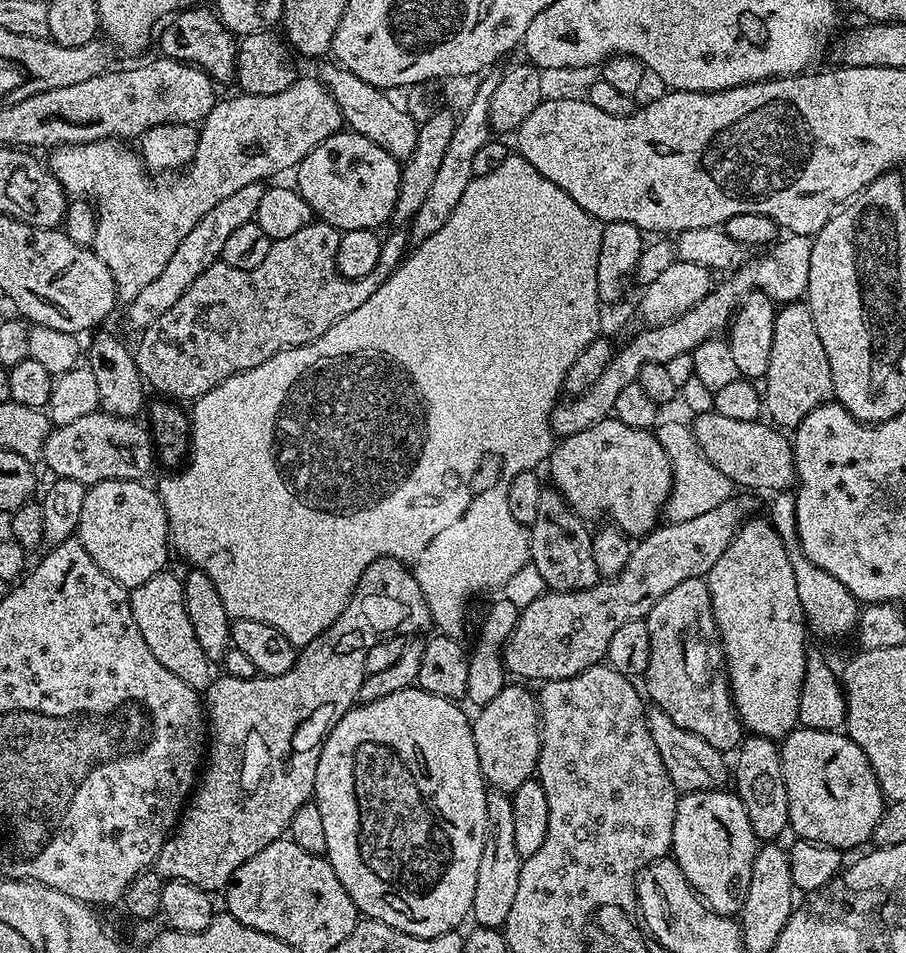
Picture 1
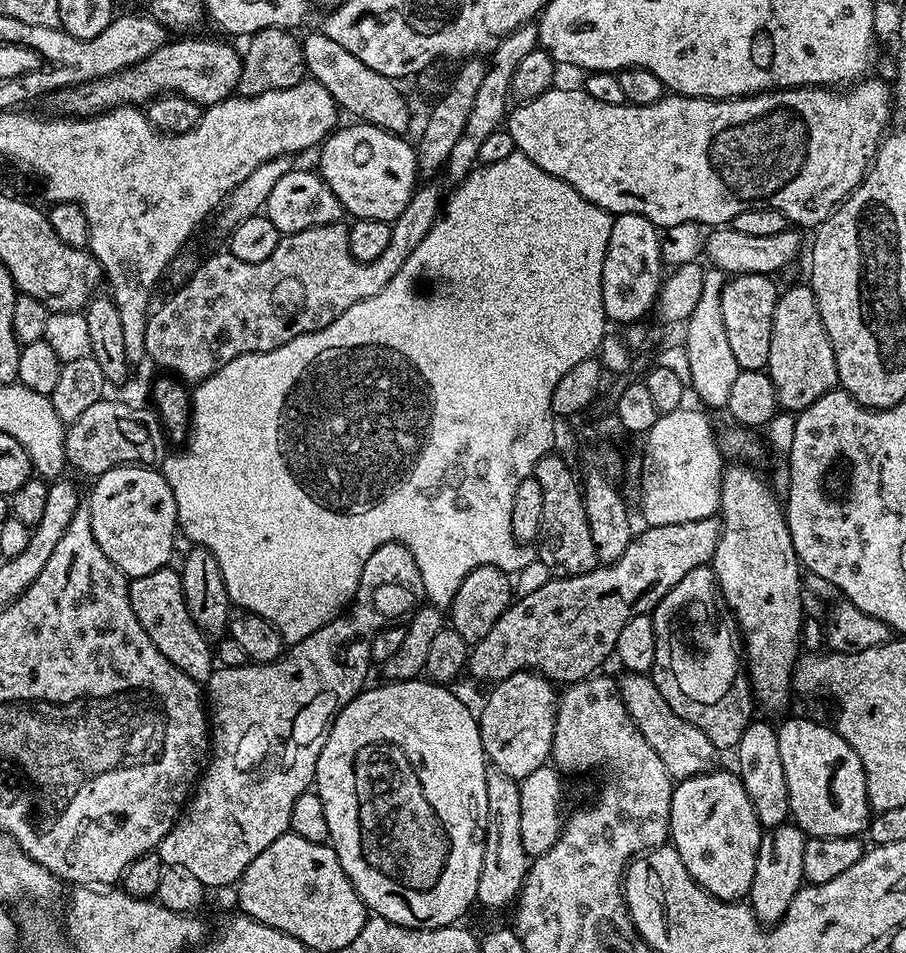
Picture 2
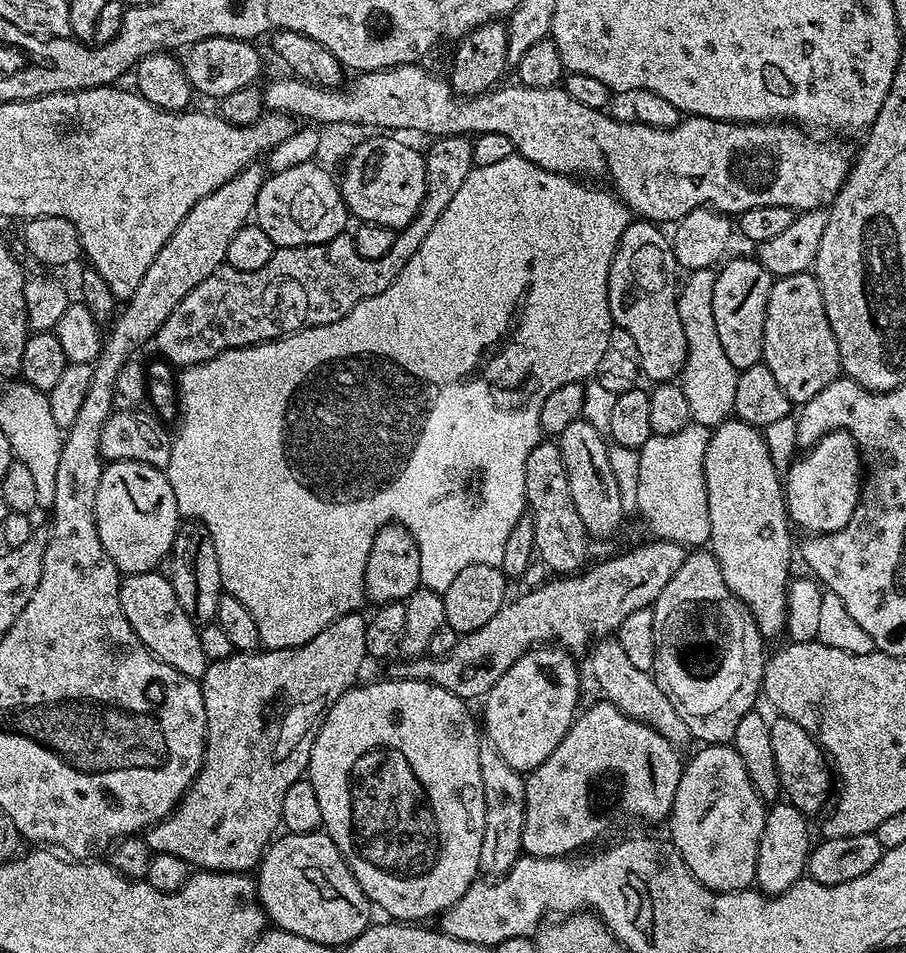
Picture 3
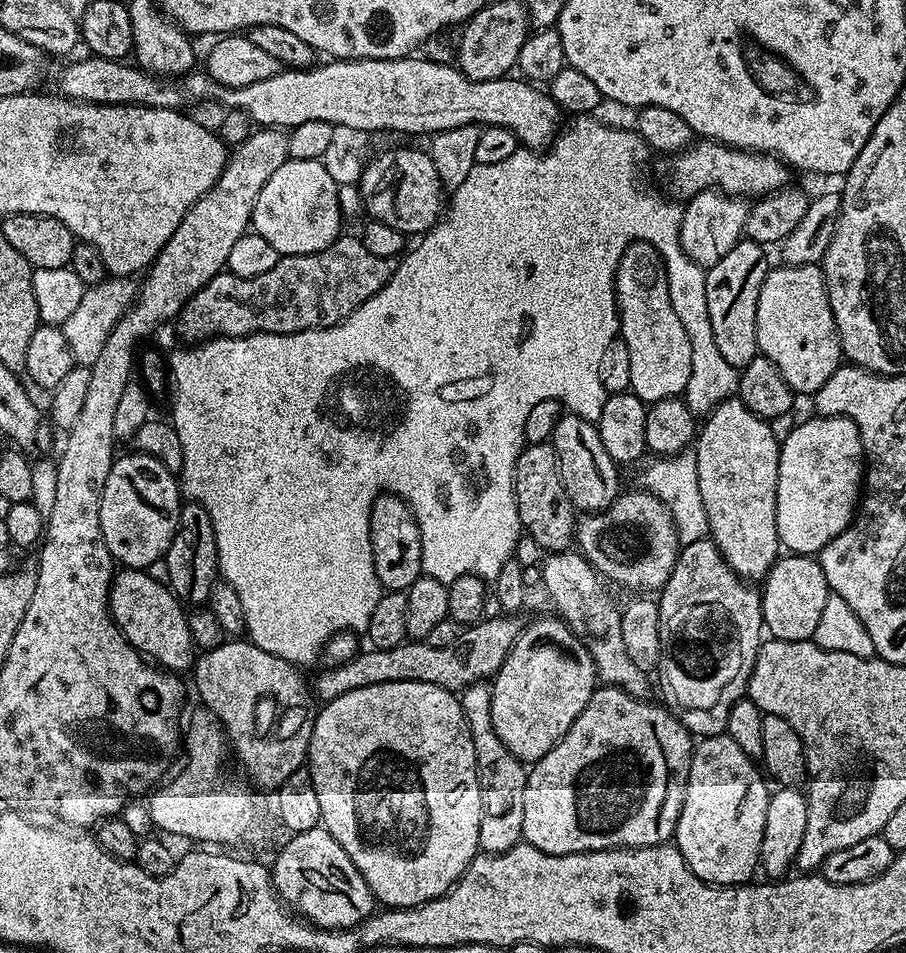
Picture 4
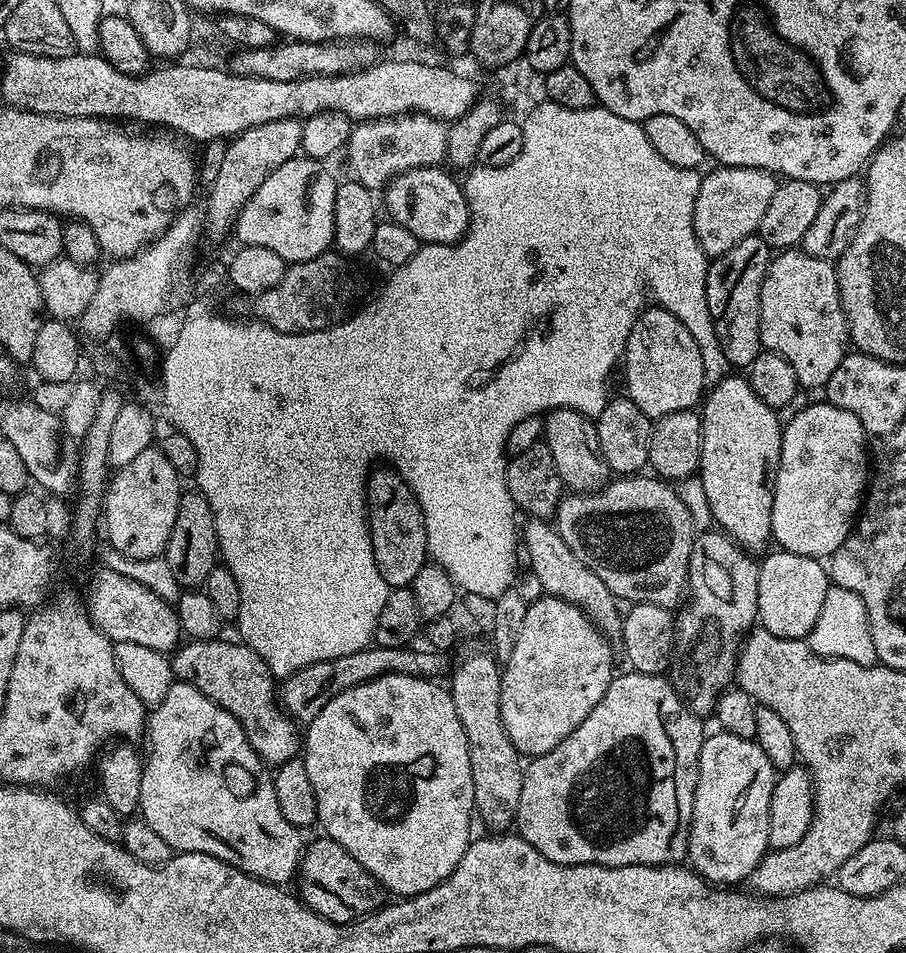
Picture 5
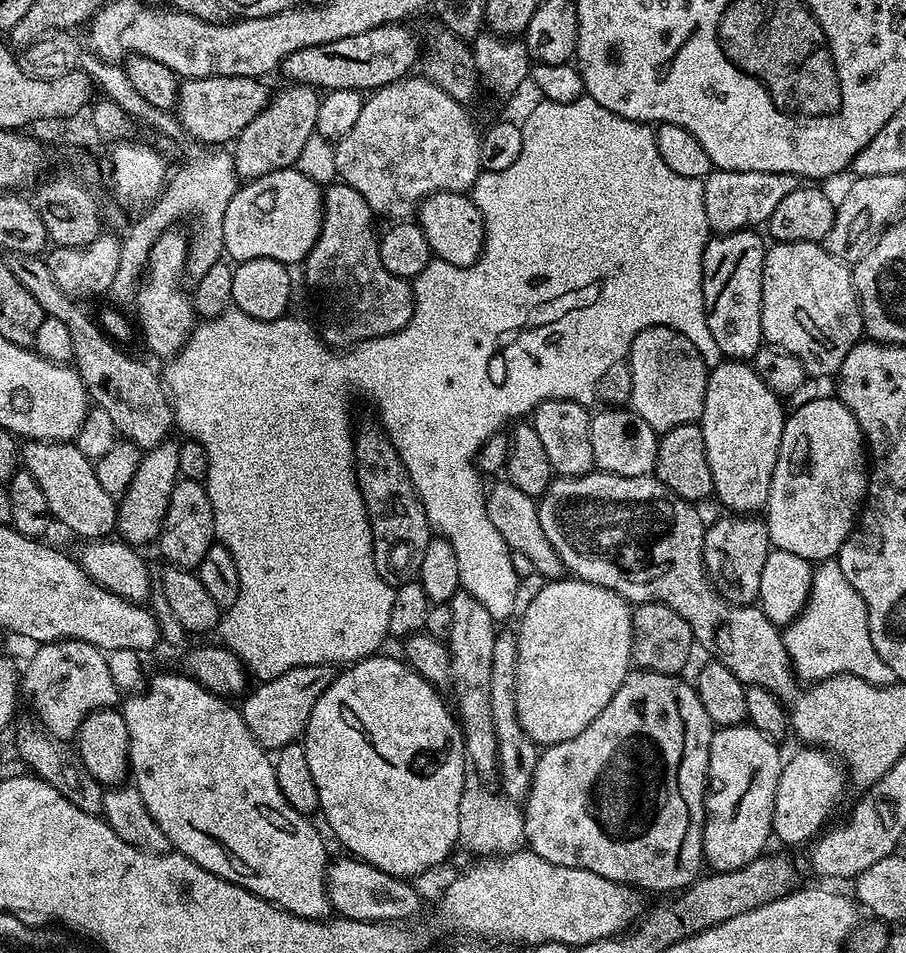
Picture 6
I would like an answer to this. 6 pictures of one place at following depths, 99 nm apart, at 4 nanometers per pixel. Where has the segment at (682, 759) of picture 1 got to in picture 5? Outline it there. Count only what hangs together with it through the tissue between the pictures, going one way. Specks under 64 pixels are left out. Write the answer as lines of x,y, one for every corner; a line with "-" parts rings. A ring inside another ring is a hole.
525,519
522,524
522,544
523,547
524,544
528,547
527,567
534,574
538,574
543,591
547,595
557,596
559,600
565,600
575,608
582,609
601,637
614,642
620,640
624,622
621,609
616,609
618,598
609,590
606,582
602,582
602,578
598,578
598,574
594,574
594,570
590,570
586,562
581,562
574,554
574,550
566,546
566,542
562,542
562,538
551,523
545,520

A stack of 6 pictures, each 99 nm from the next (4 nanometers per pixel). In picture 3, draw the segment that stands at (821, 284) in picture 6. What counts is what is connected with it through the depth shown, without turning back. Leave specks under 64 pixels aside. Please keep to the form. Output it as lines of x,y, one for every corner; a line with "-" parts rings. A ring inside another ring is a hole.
811,271
782,276
773,283
766,302
762,363
774,374
786,398
796,406
826,390
841,375
838,342
826,318
822,290

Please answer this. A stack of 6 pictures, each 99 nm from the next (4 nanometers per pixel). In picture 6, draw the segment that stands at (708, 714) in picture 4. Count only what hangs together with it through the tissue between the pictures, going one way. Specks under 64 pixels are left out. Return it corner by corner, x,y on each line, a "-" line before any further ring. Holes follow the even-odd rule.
720,514
713,525
705,527
702,542
704,570
716,591
732,604
752,604
757,599
762,568
769,551
768,525
759,515

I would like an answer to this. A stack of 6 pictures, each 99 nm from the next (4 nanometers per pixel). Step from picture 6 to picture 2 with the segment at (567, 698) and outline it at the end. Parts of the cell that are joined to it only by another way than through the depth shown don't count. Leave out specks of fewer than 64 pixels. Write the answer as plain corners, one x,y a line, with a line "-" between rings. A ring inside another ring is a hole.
531,670
513,672
493,688
496,689
489,694
484,709
478,712
484,755
495,771
519,782
549,763
558,692
553,681

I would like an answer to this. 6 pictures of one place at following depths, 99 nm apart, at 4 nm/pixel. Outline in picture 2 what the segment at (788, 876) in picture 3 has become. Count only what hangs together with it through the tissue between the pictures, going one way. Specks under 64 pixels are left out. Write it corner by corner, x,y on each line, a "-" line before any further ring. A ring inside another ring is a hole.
785,822
777,828
769,828
761,835
758,858
754,862
754,882
746,897
757,920
779,922
786,914
790,902
794,902
794,898
800,893
805,883
802,870
805,839
806,833
792,822

